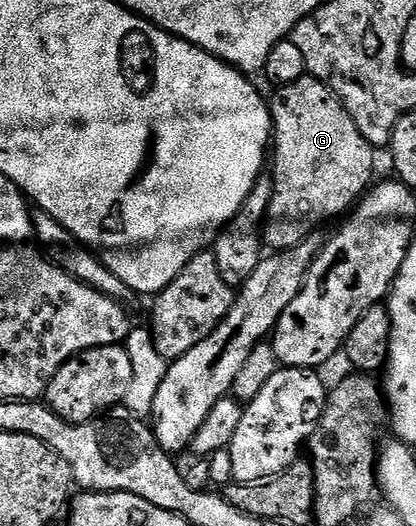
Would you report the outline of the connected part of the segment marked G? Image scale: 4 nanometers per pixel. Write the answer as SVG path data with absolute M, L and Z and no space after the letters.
M306 74L299 82L276 89L268 101L269 115L273 117L271 133L271 175L273 193L271 206L265 218L263 240L270 249L285 252L288 248L299 246L308 236L318 231L320 224L333 220L336 216L344 217L365 195L374 183L373 145L359 134L359 126L347 114L341 99L323 82Z

